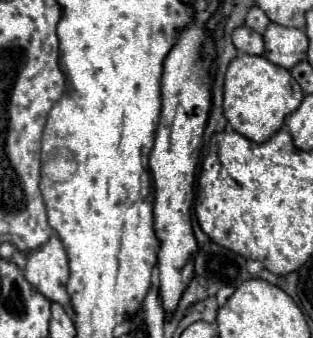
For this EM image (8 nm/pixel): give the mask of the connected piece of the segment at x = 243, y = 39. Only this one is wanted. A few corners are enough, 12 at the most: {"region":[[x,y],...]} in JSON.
{"region":[[250,27],[234,29],[232,43],[240,53],[262,55],[262,35]]}

